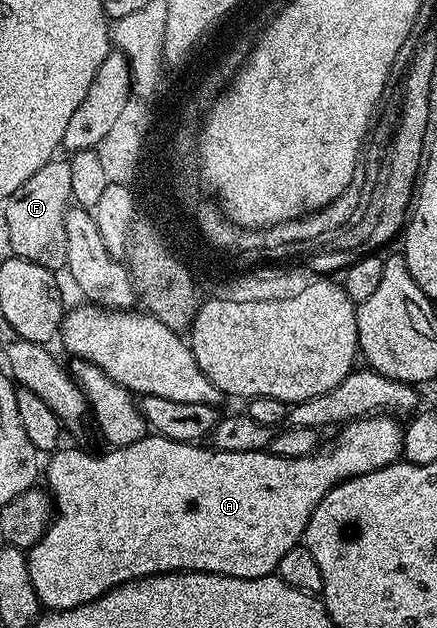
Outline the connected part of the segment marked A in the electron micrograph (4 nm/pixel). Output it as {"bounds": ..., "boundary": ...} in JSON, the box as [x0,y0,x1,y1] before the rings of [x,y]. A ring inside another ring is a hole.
{"bounds":[27,413,403,612],"boundary":[[[386,413],[372,414],[369,418],[357,418],[354,422],[346,423],[338,431],[339,434],[331,443],[320,445],[306,454],[303,458],[282,458],[267,450],[253,452],[225,452],[208,448],[203,444],[178,442],[163,438],[159,434],[137,440],[137,444],[117,446],[104,449],[104,454],[90,454],[87,450],[63,450],[59,448],[45,462],[46,489],[51,495],[54,517],[51,525],[43,533],[39,543],[32,546],[27,554],[29,576],[33,580],[33,588],[37,592],[40,603],[48,611],[58,612],[77,608],[81,604],[89,604],[102,594],[108,594],[122,582],[133,582],[137,578],[148,578],[154,574],[178,574],[184,570],[204,570],[210,574],[224,574],[234,578],[266,578],[274,575],[281,564],[281,556],[289,552],[289,548],[300,545],[305,528],[309,524],[309,516],[313,516],[313,508],[322,500],[338,482],[346,478],[356,478],[365,472],[373,472],[377,468],[385,468],[389,464],[400,461],[403,452],[403,426],[394,417]]]}

